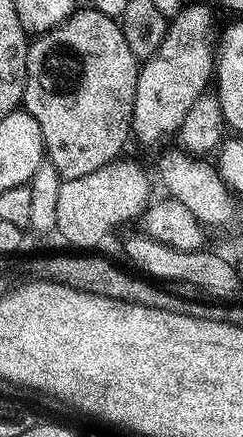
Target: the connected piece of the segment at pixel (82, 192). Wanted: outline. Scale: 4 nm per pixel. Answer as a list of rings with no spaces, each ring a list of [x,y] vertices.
[[[122,160],[109,161],[104,167],[92,171],[92,175],[84,175],[80,179],[68,179],[61,182],[56,204],[56,233],[59,233],[70,244],[67,246],[78,251],[93,250],[98,247],[94,245],[100,244],[117,225],[122,225],[125,221],[132,220],[133,217],[134,220],[141,218],[142,214],[146,212],[146,207],[152,200],[152,194],[150,194],[151,174],[149,177],[134,161]]]

